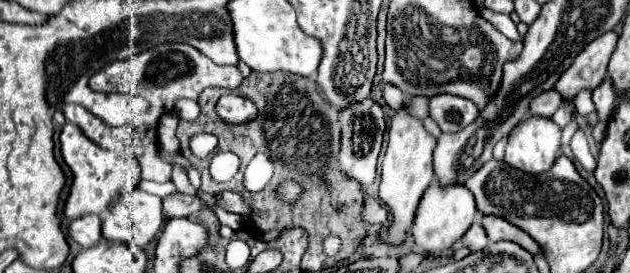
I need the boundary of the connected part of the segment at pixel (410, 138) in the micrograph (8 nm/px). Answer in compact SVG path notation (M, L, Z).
M404 109L398 111L398 115L392 119L390 131L388 131L388 149L382 159L382 179L380 179L380 201L390 211L390 225L378 233L378 241L386 247L398 249L406 243L406 237L410 235L410 227L416 217L418 203L428 189L428 185L434 181L432 171L432 151L434 151L436 139L426 133L422 127L422 121L410 117Z

